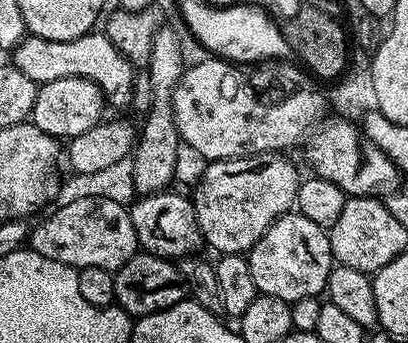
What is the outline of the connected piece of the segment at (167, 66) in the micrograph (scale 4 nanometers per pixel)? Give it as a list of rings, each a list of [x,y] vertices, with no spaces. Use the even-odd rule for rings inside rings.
[[[166,26],[159,27],[158,33],[156,34],[156,38],[152,42],[152,54],[150,55],[150,62],[148,65],[148,71],[150,71],[150,92],[154,97],[150,100],[150,113],[146,116],[146,121],[143,122],[142,128],[140,124],[140,131],[136,136],[136,147],[132,153],[132,161],[134,160],[134,188],[138,191],[138,194],[149,194],[151,192],[160,192],[163,191],[167,187],[166,184],[170,179],[174,176],[174,171],[178,168],[178,148],[180,149],[180,137],[178,135],[178,128],[174,125],[174,110],[170,107],[170,103],[172,102],[172,94],[174,93],[174,88],[178,84],[178,80],[181,78],[182,73],[184,71],[184,63],[182,64],[182,44],[178,41],[178,36],[173,32],[172,29],[166,28]]]

